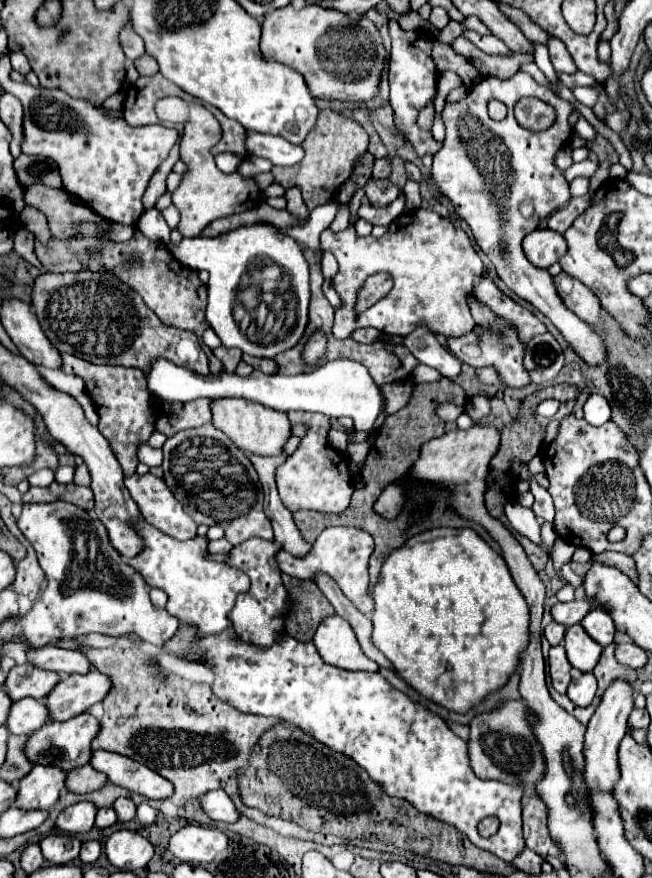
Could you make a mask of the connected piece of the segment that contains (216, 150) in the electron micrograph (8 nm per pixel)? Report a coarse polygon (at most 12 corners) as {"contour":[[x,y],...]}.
{"contour":[[219,109],[211,113],[223,127],[213,155],[233,153],[247,157],[247,131],[241,123],[225,117]]}

